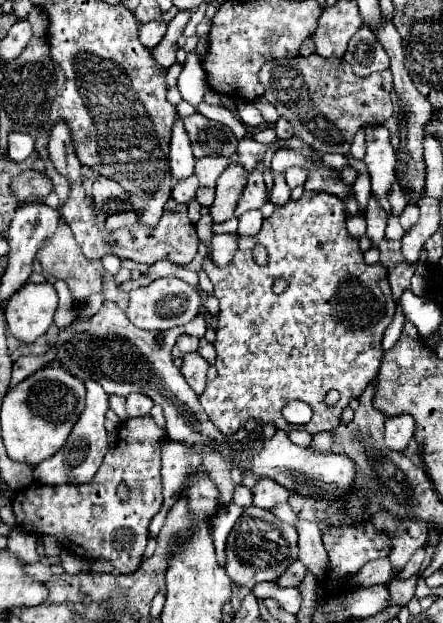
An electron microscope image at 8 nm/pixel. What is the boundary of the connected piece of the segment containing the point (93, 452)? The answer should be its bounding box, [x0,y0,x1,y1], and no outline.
[33,381,109,485]

